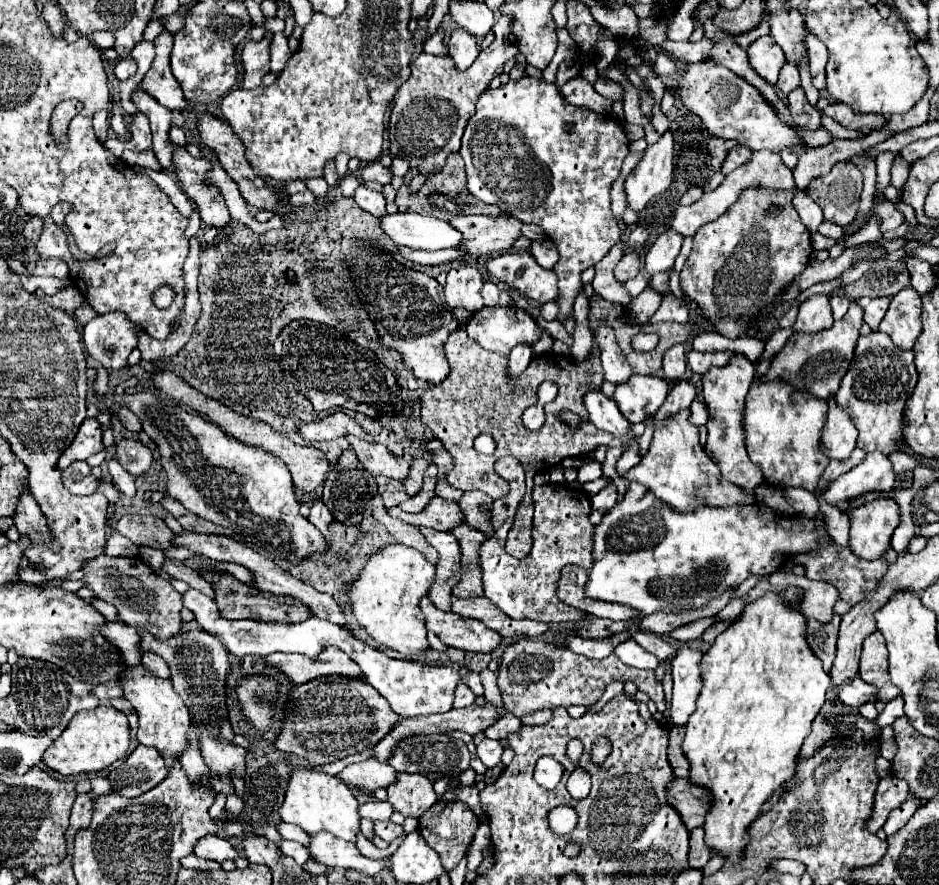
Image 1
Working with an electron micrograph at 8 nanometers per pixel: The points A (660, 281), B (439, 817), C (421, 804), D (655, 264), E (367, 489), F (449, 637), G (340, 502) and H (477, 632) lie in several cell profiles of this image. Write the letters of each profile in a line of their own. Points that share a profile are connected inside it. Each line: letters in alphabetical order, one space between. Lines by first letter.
A
B
C
D
E G
F H

